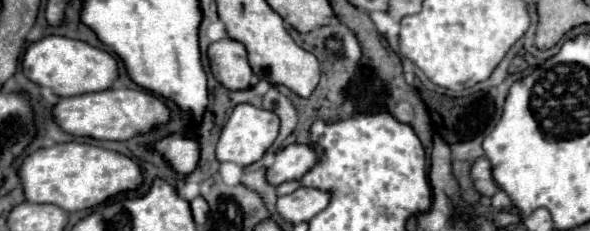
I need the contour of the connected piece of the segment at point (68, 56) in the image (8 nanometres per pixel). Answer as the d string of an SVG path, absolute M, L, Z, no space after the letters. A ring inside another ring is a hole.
M45 36L33 42L23 54L23 74L57 96L79 96L85 92L107 90L117 78L117 60L95 46L65 36Z

